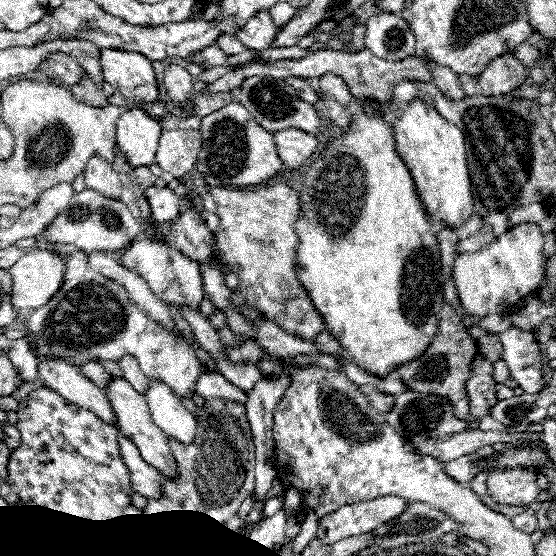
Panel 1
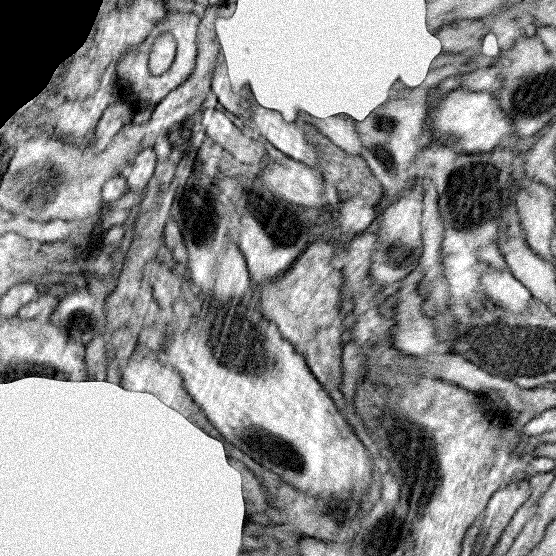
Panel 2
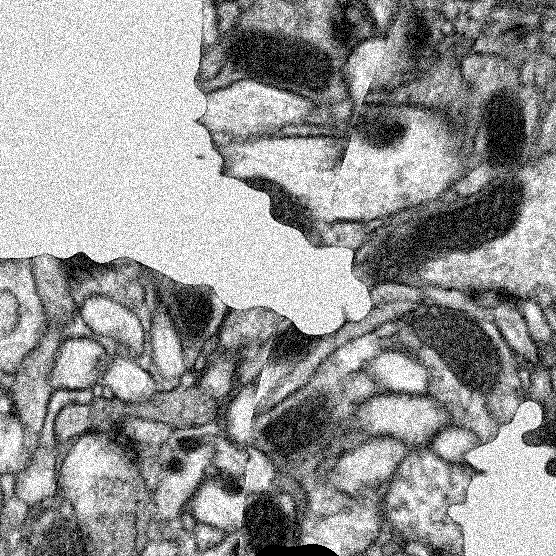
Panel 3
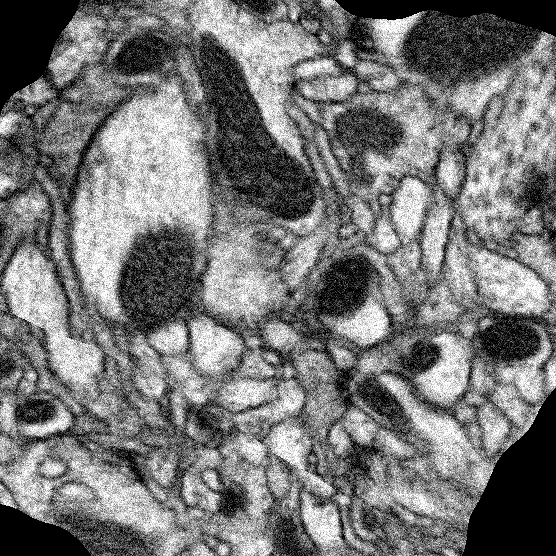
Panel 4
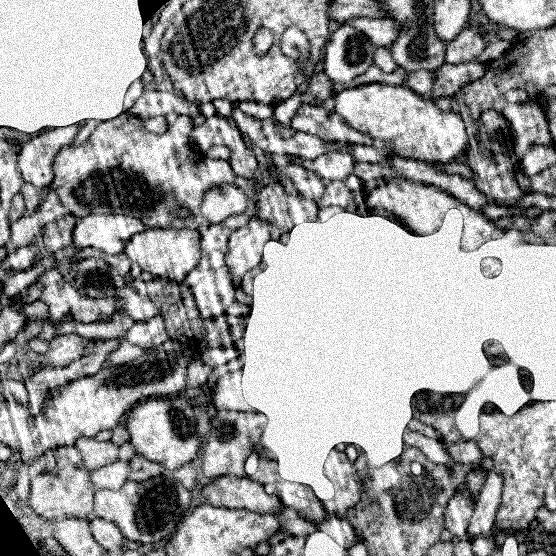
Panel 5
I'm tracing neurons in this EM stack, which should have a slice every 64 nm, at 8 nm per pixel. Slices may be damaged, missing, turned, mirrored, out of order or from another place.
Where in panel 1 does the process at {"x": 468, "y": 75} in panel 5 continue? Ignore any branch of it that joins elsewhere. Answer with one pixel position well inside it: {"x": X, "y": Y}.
{"x": 444, "y": 79}

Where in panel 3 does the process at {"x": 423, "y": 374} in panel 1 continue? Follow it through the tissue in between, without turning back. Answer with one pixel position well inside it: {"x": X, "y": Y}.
{"x": 441, "y": 84}

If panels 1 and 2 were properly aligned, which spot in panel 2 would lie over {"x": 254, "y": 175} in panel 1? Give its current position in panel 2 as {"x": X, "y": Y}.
{"x": 276, "y": 260}

